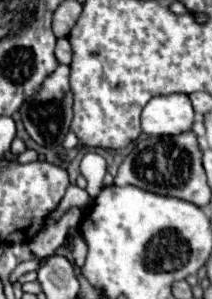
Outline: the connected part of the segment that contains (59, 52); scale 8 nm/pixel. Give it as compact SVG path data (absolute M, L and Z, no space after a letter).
M60 38L58 42L56 42L56 60L60 62L60 64L70 64L72 62L72 48L70 48L70 42L66 40L66 38Z

